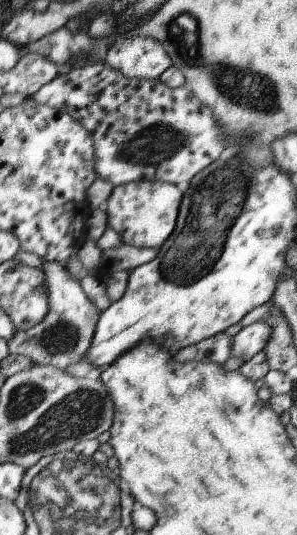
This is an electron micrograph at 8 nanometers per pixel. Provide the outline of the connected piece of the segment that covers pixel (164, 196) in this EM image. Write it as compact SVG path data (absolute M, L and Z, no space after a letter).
M160 181L128 182L114 186L103 205L107 225L118 234L121 242L136 248L157 249L171 236L177 217L183 188Z

